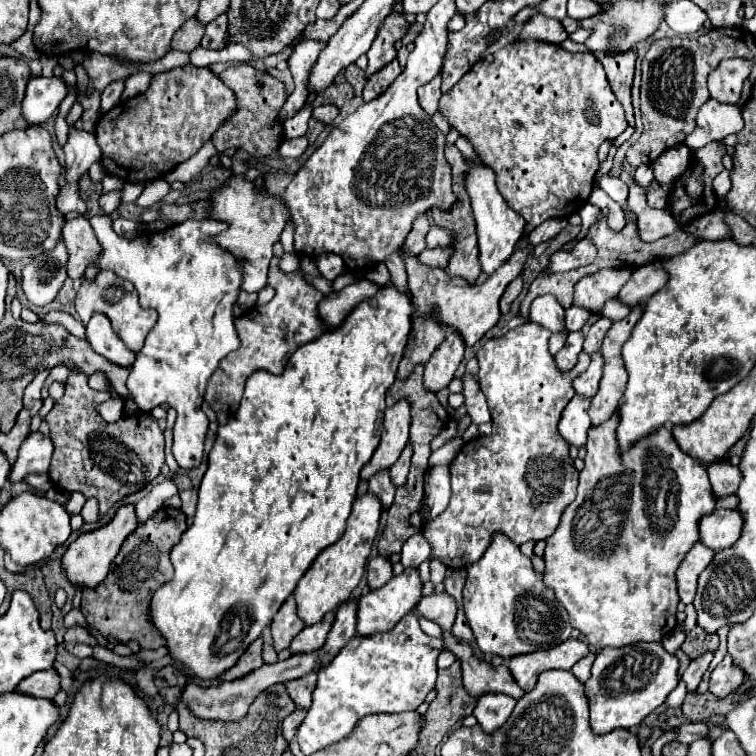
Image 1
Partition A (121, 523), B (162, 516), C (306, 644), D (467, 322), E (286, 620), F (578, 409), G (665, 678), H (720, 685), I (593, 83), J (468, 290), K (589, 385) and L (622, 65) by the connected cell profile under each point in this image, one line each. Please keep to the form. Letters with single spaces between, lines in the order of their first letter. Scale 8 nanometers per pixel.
A
B
C
D J
E
F
G
H
I
K
L

